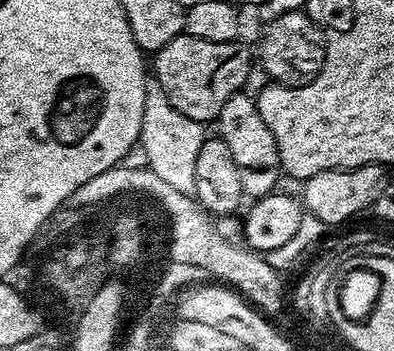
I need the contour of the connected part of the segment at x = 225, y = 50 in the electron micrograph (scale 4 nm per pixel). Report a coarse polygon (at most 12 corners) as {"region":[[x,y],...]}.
{"region":[[179,33],[151,58],[174,111],[215,122],[252,73],[239,40]]}

